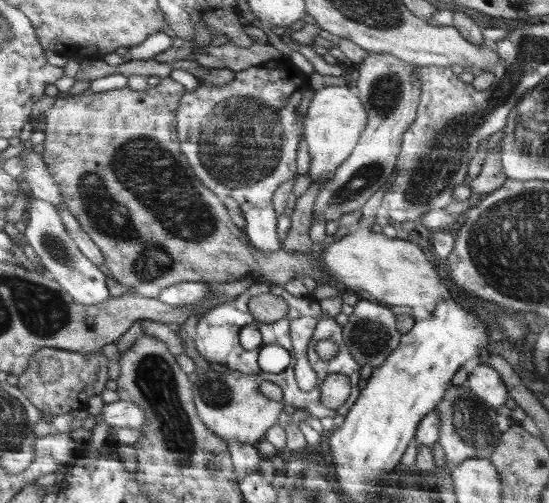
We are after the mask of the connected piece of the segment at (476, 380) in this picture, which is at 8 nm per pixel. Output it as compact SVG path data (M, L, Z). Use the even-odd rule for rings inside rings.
M478 361L474 362L467 383L477 397L481 397L494 408L501 407L507 400L508 388L500 373L497 373L493 366Z

